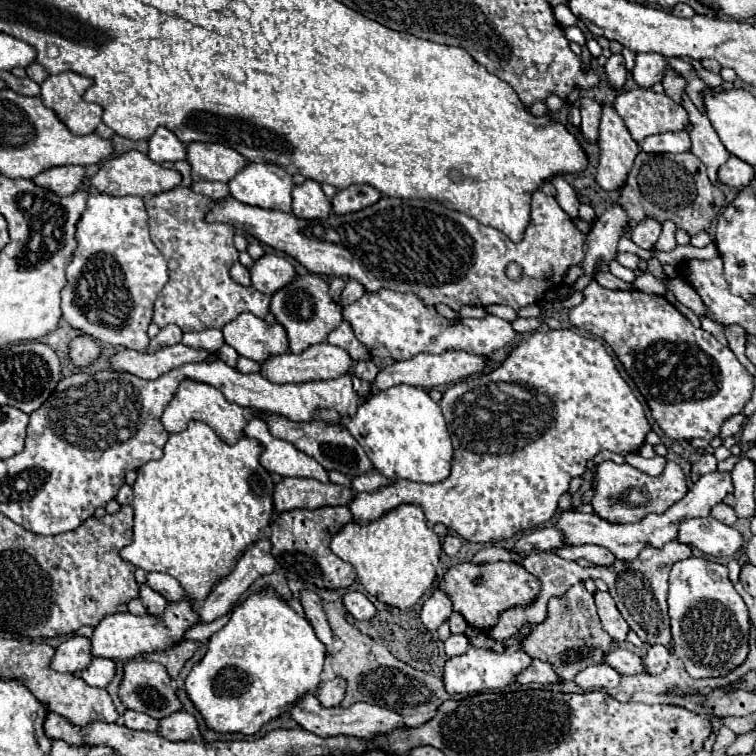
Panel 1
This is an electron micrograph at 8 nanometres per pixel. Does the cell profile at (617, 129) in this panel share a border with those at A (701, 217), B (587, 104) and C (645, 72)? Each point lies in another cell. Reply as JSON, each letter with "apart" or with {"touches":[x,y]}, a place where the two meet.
{"A":{"touches":[630,169]},"B":{"touches":[599,123]},"C":"apart"}

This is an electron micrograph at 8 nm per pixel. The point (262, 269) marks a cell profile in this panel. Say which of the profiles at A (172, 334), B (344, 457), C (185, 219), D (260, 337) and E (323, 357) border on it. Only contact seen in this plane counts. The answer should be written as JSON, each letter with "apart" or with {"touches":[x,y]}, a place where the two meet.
{"A":"apart","B":"apart","C":{"touches":[260,291]},"D":"apart","E":"apart"}

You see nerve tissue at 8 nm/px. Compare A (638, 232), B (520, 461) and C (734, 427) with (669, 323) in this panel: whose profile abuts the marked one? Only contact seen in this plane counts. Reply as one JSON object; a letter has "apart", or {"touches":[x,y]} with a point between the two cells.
{"A":"apart","B":{"touches":[591,335]},"C":{"touches":[725,421]}}

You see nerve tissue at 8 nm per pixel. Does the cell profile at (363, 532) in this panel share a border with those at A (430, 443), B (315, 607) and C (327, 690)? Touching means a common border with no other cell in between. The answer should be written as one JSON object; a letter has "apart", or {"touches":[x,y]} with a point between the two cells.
{"A":"apart","B":"apart","C":"apart"}

